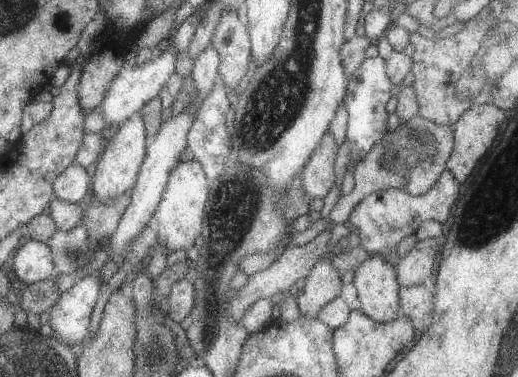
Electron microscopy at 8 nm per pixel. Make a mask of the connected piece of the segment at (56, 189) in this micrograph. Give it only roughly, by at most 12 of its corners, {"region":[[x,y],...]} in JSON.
{"region":[[72,164],[54,178],[56,200],[82,204],[92,180]]}

